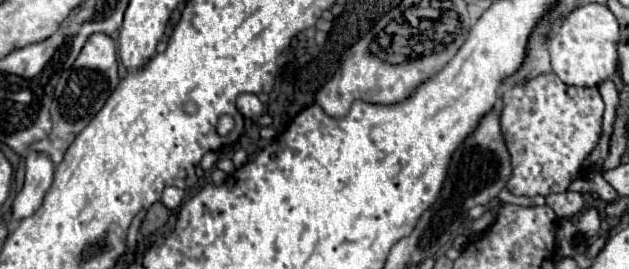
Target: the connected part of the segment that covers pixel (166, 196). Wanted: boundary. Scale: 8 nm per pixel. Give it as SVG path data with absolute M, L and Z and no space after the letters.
M166 187L162 193L162 203L170 210L175 210L183 203L184 191L178 187Z

